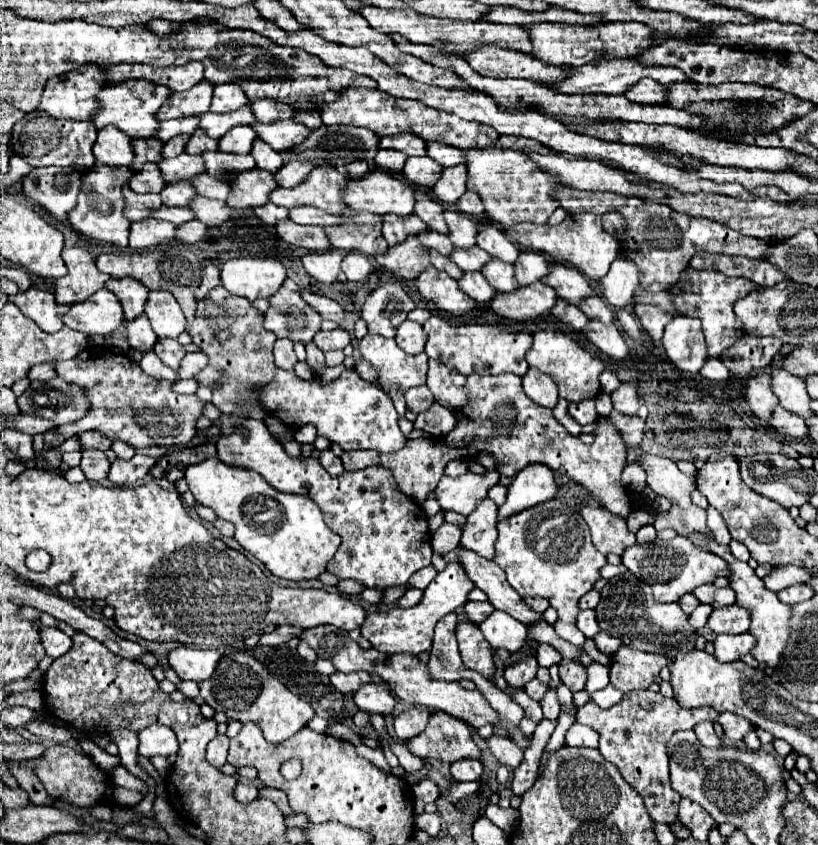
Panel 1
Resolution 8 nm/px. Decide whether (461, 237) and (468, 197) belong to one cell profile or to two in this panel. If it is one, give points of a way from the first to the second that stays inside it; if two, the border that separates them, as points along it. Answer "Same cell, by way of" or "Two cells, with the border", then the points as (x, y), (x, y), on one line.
Two cells, with the border (453, 207), (456, 211), (466, 214), (466, 217), (472, 217), (475, 220), (477, 220)

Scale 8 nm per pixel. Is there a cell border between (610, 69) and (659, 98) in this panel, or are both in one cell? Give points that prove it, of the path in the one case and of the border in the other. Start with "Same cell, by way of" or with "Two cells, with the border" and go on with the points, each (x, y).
Two cells, with the border (624, 94), (629, 86), (633, 86), (641, 78), (646, 77), (652, 78), (666, 87)

